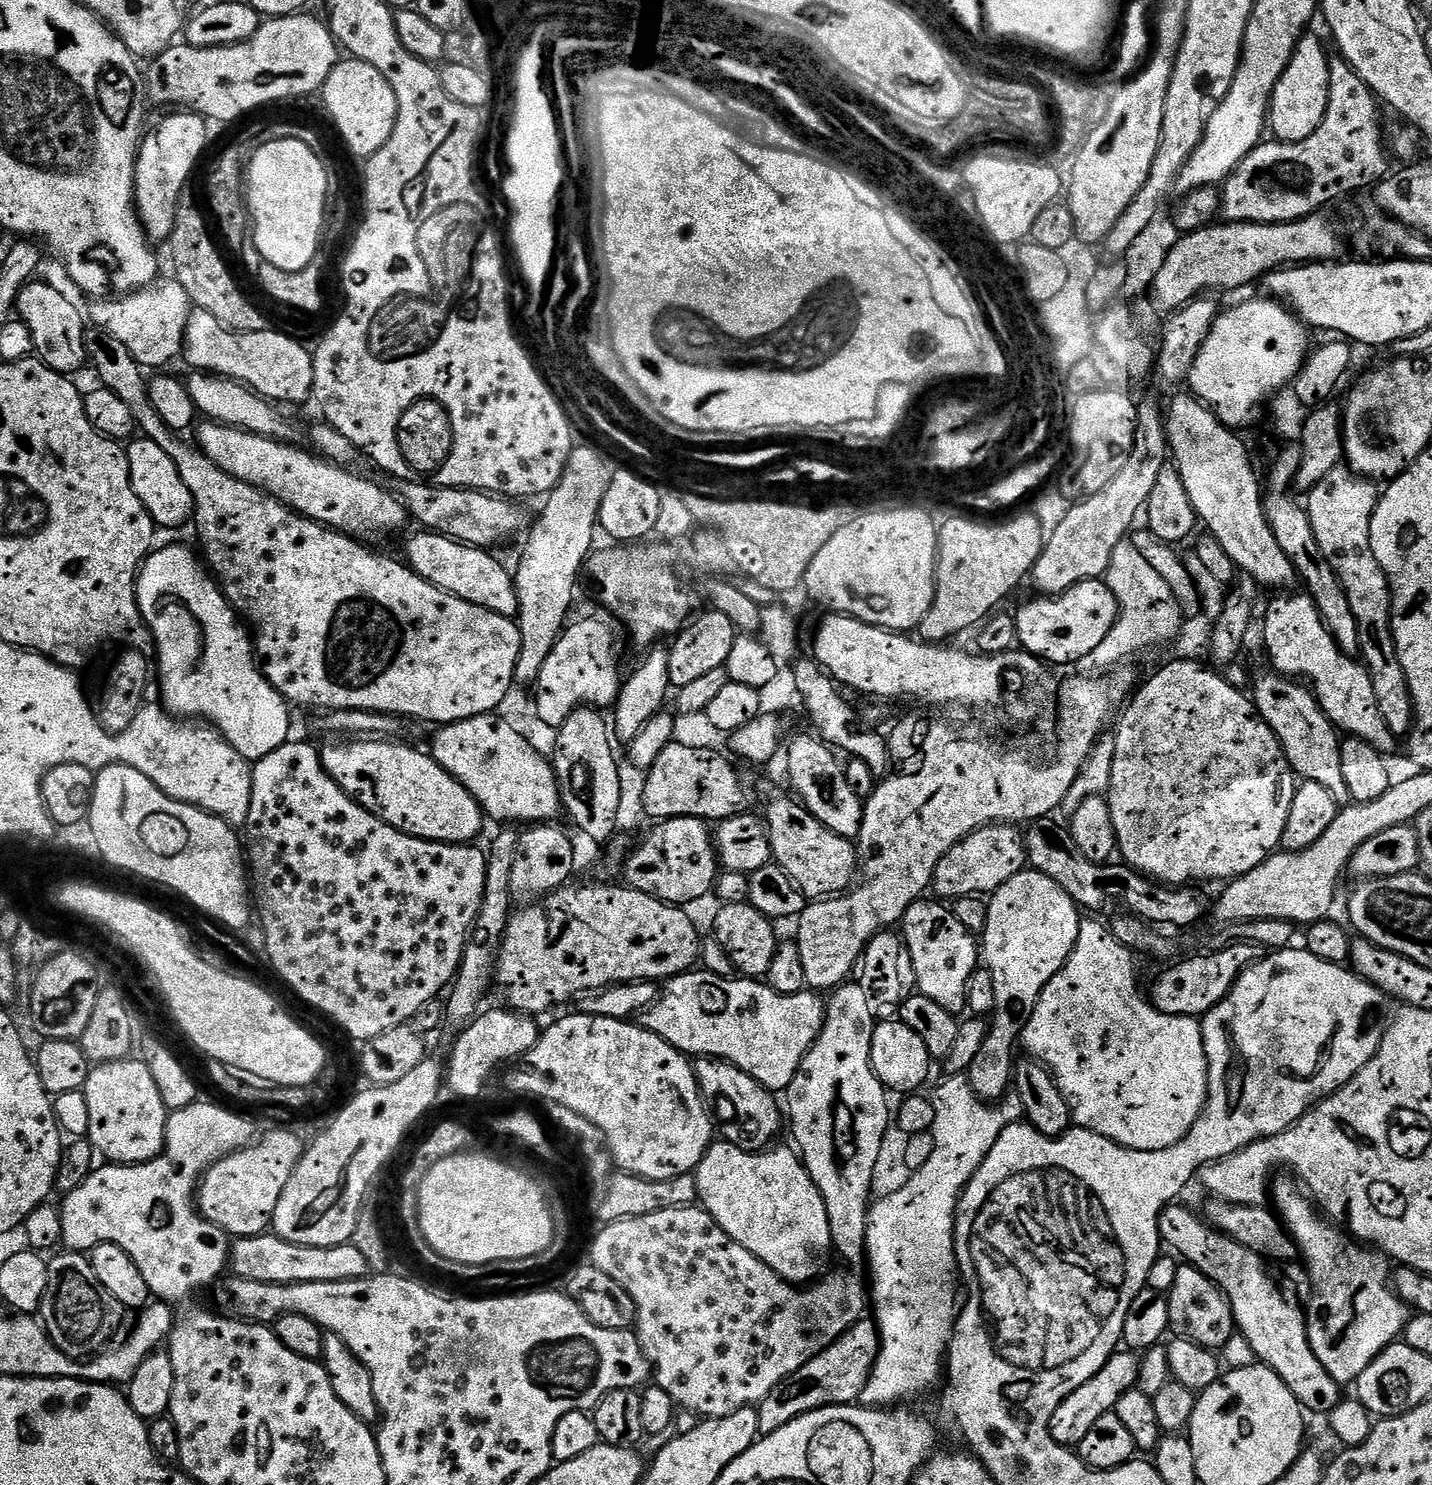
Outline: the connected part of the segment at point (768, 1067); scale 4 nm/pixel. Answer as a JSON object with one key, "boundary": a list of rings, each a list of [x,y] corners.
{"boundary":[[[689,970],[671,977],[663,985],[656,1003],[643,1013],[642,1024],[685,1056],[724,1060],[750,1074],[750,1078],[754,1078],[774,1094],[780,1094],[788,1089],[790,1082],[796,1077],[802,1058],[812,1049],[812,1043],[818,1038],[824,1025],[826,1004],[816,996],[819,995],[812,990],[784,996],[756,978],[729,978],[703,970]]]}

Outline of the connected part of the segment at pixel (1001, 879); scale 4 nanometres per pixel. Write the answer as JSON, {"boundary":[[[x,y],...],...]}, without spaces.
{"boundary":[[[1002,824],[980,828],[957,842],[944,855],[942,862],[938,862],[936,874],[932,877],[932,888],[944,902],[954,902],[963,896],[983,897],[998,891],[1006,882],[1010,882],[1010,878],[1014,878],[1014,874],[1025,871],[1027,864],[1028,852],[1024,848],[1024,837],[1019,827]]]}

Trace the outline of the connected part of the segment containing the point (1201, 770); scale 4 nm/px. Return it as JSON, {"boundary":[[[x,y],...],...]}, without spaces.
{"boundary":[[[1176,660],[1173,664],[1158,669],[1141,686],[1140,693],[1138,688],[1135,695],[1127,701],[1126,707],[1119,713],[1120,725],[1114,729],[1116,738],[1114,766],[1110,770],[1110,786],[1106,799],[1116,831],[1116,846],[1123,863],[1129,868],[1136,869],[1141,876],[1147,876],[1149,880],[1164,886],[1188,886],[1193,883],[1191,880],[1231,882],[1238,876],[1245,876],[1259,864],[1263,864],[1281,847],[1286,830],[1286,818],[1290,818],[1290,802],[1294,802],[1294,794],[1298,787],[1298,777],[1288,765],[1284,747],[1280,744],[1278,737],[1272,733],[1270,726],[1261,718],[1260,713],[1256,711],[1255,703],[1245,693],[1244,697],[1230,681],[1223,680],[1216,672],[1211,672],[1216,670],[1205,664],[1199,664],[1196,660]]]}

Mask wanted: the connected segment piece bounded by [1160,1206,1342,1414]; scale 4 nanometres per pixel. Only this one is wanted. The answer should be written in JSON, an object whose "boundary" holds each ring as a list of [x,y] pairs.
{"boundary":[[[1169,1206],[1160,1213],[1161,1241],[1167,1247],[1169,1244],[1173,1248],[1169,1249],[1181,1261],[1214,1281],[1220,1293],[1228,1299],[1233,1325],[1250,1344],[1255,1359],[1272,1368],[1274,1374],[1290,1386],[1290,1394],[1298,1398],[1301,1408],[1309,1413],[1330,1414],[1334,1411],[1342,1399],[1341,1385],[1326,1374],[1322,1362],[1318,1362],[1312,1353],[1308,1345],[1305,1313],[1284,1297],[1281,1285],[1276,1285],[1268,1273],[1269,1265],[1258,1254],[1246,1250],[1223,1232],[1217,1232],[1201,1217],[1200,1221],[1190,1209],[1176,1207],[1180,1206]]]}

